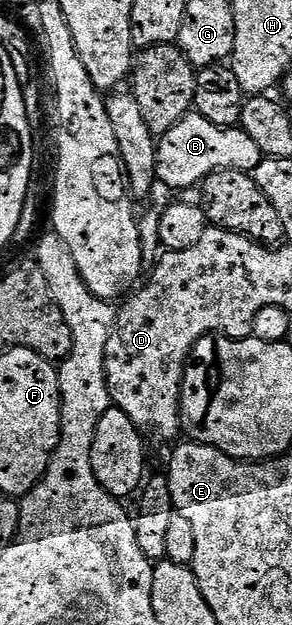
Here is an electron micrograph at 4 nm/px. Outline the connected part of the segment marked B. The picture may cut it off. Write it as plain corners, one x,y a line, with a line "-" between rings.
191,111
159,139
156,161
156,178
171,189
187,189
218,170
252,171
265,158
259,145
238,126
220,126

